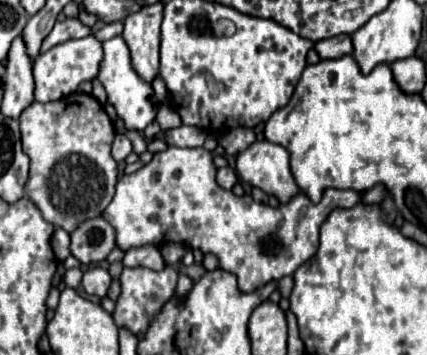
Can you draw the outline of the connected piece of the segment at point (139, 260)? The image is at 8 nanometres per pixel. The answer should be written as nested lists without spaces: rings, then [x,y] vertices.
[[[155,246],[129,248],[125,252],[123,264],[125,266],[147,266],[151,270],[163,270],[165,268],[165,260],[163,260],[159,248],[155,248]]]

